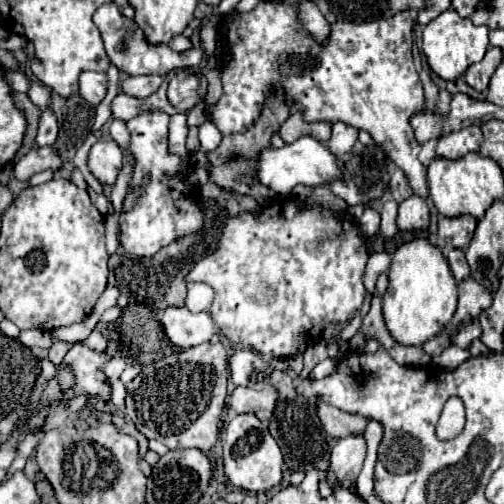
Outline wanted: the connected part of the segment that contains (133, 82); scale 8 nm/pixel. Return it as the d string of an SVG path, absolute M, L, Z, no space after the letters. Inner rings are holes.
M127 76L121 84L121 90L135 98L147 98L163 82L163 76Z

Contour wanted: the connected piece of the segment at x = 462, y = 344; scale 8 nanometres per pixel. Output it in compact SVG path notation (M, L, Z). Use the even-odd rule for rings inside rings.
M473 322L473 324L469 324L469 326L465 326L465 328L459 330L459 334L455 336L455 344L457 344L459 348L469 350L471 344L473 344L475 340L479 340L479 338L481 338L481 326L479 326L477 322Z

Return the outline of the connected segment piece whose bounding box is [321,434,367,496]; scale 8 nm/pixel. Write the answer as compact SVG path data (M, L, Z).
M349 434L339 438L327 470L327 480L321 484L321 496L329 496L333 492L333 484L349 488L351 482L359 476L367 454L367 440L363 434Z

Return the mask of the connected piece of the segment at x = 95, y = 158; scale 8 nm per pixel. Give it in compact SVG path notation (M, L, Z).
M97 142L89 152L89 170L101 184L113 186L123 168L123 150L113 142Z

